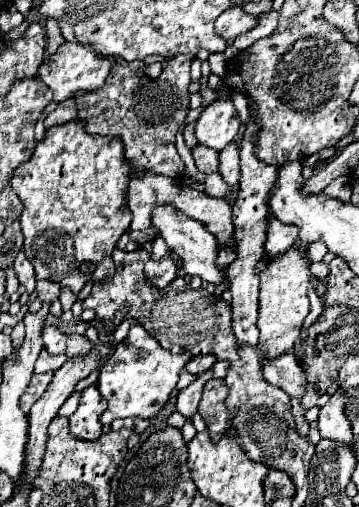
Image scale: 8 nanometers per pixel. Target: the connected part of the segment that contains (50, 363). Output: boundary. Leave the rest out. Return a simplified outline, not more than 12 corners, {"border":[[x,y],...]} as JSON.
{"border":[[48,350],[40,352],[34,372],[58,370],[66,358],[52,356]]}

